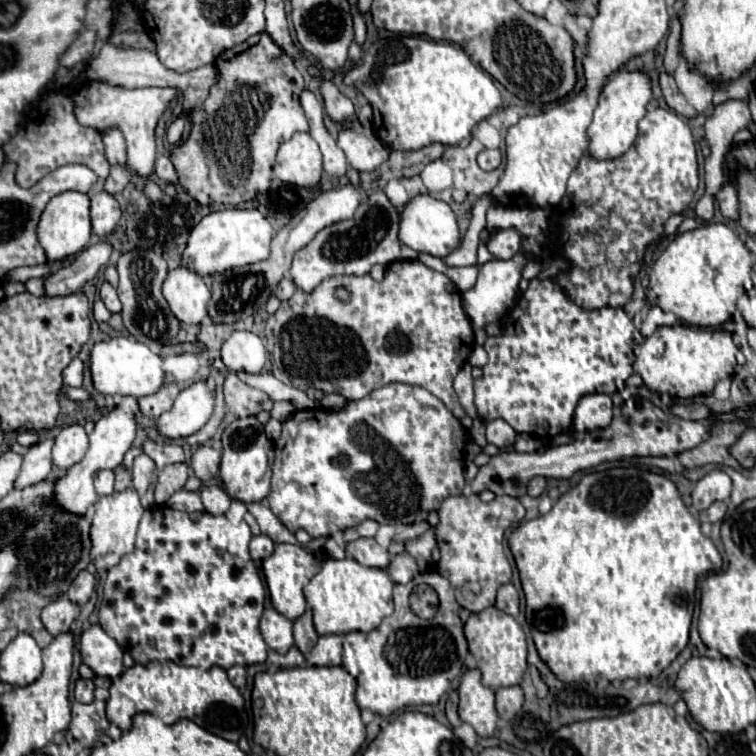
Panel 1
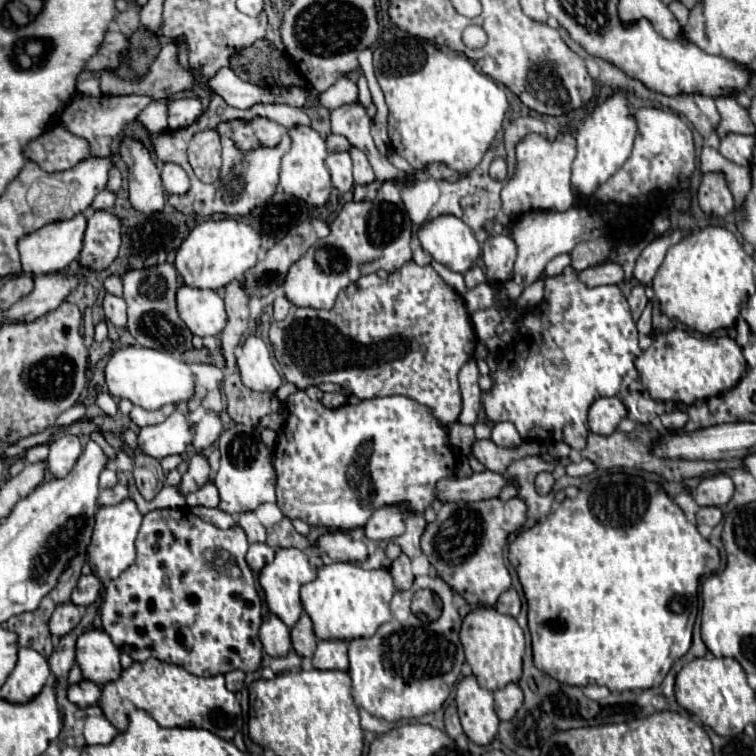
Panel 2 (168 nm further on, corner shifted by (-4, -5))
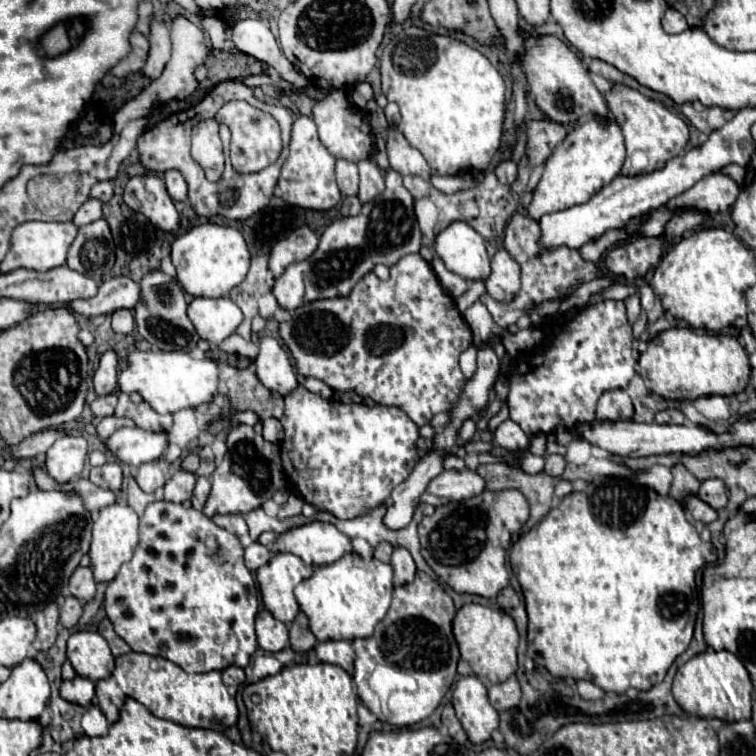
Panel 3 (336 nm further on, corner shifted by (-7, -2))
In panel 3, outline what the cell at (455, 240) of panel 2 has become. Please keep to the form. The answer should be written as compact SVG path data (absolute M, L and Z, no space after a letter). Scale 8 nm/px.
M453 221L435 237L435 251L447 269L463 279L487 279L491 273L485 239L465 221Z

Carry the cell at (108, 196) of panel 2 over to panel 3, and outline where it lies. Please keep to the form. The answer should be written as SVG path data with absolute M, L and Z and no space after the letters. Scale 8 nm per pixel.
M91 197L91 199L87 199L87 201L81 205L81 209L75 213L73 223L75 223L77 227L81 227L81 225L87 225L87 223L91 223L91 221L97 221L101 215L103 215L103 203Z

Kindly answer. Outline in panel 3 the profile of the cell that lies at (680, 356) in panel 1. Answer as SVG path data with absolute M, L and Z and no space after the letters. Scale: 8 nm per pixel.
M675 327L659 333L653 337L647 345L647 351L641 353L639 357L639 369L649 381L649 389L665 399L697 399L703 395L735 395L745 389L751 367L747 361L745 349L739 345L739 341L734 336L721 333L708 332L703 329L693 329L691 327Z

